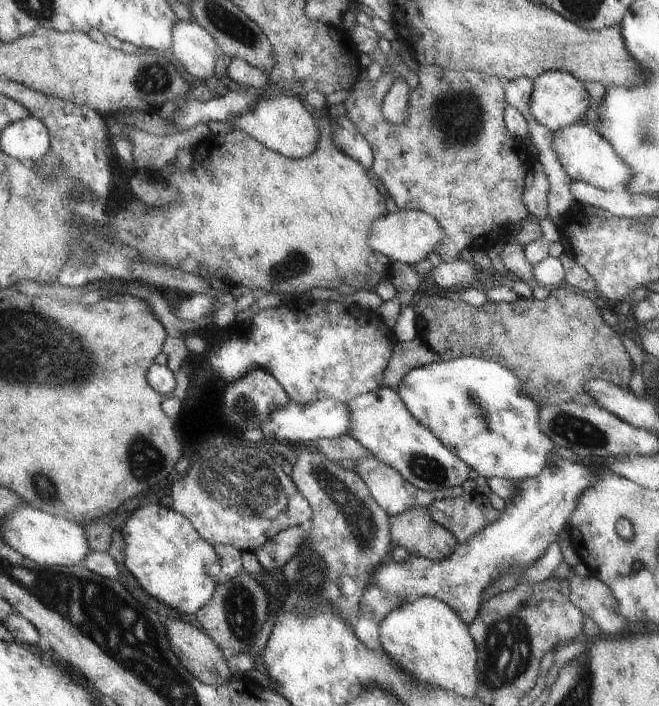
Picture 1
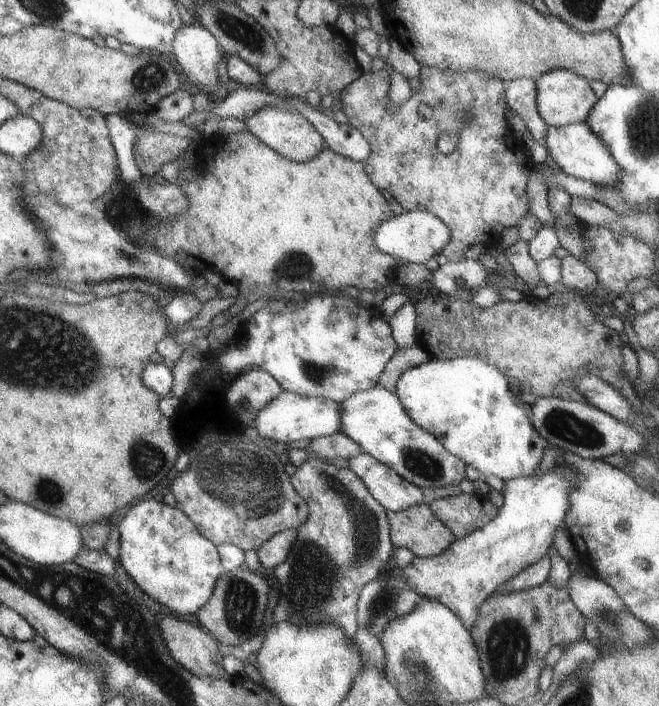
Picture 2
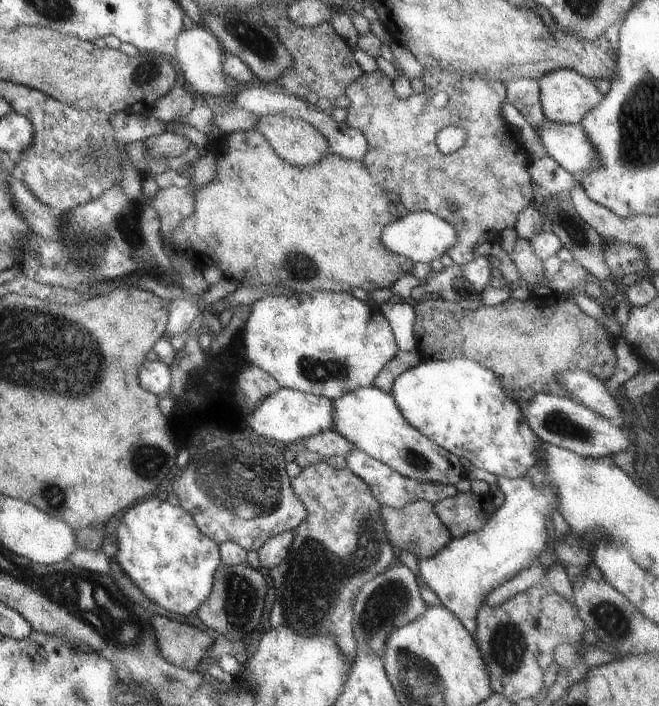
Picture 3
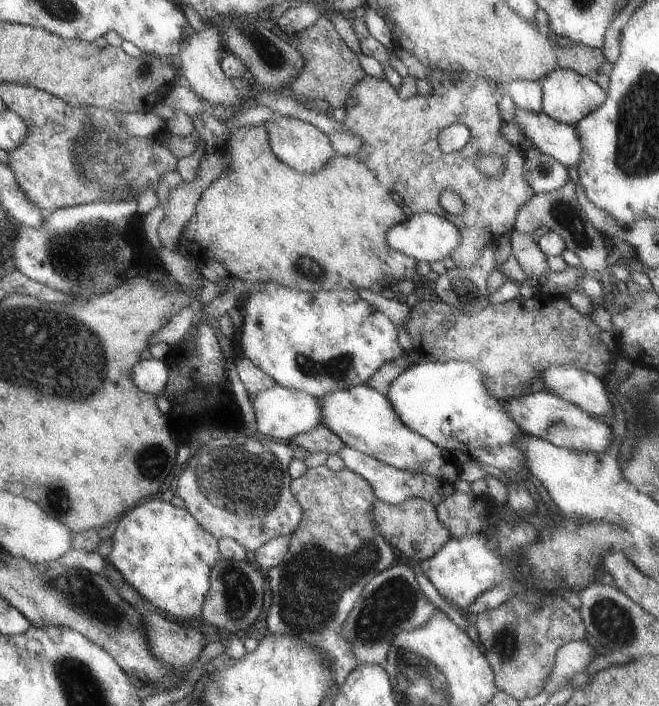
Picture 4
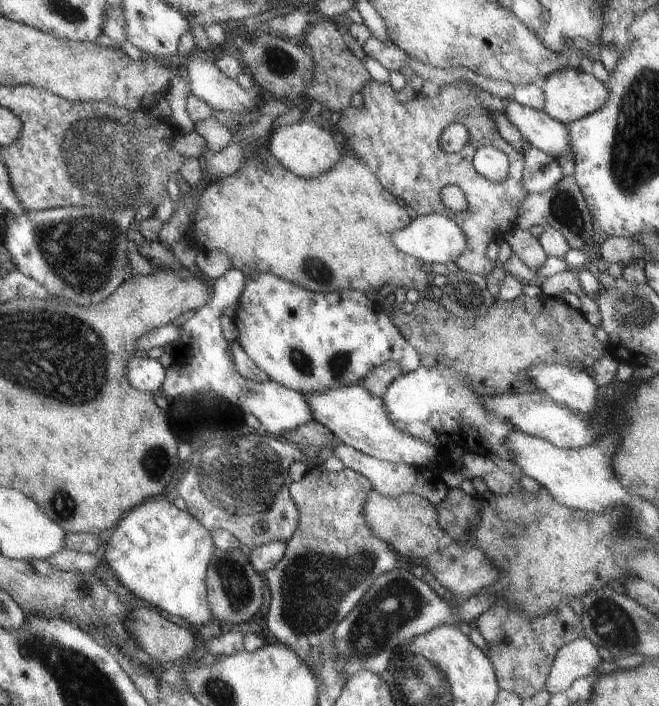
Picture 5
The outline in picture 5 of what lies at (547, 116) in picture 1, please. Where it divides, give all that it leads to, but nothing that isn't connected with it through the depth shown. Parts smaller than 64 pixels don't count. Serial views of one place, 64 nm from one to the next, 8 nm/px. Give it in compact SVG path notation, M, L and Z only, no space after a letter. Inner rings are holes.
M559 70L545 80L545 112L565 126L593 114L607 100L609 100L607 86L585 70Z

